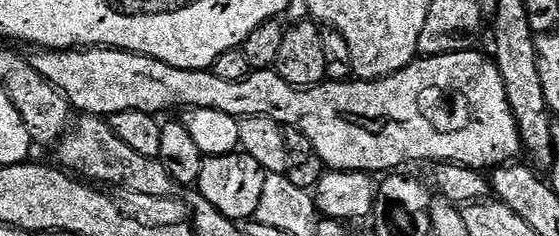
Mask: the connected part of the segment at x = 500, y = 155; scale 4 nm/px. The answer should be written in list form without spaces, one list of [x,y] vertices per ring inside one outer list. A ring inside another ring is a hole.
[[[81,47],[78,49],[40,49],[33,52],[30,60],[34,71],[38,71],[38,75],[42,75],[46,81],[51,83],[55,89],[63,93],[68,104],[73,110],[79,111],[84,115],[93,117],[103,117],[105,119],[112,117],[115,113],[122,111],[142,111],[153,115],[160,115],[163,109],[172,109],[175,105],[184,105],[185,110],[189,109],[209,109],[210,111],[222,111],[226,115],[235,117],[269,117],[280,124],[281,127],[291,127],[302,131],[302,135],[306,135],[306,139],[310,139],[310,143],[314,143],[314,151],[318,151],[318,155],[322,159],[322,163],[328,169],[337,169],[338,171],[358,171],[359,173],[367,173],[369,175],[383,174],[385,171],[396,171],[401,167],[408,167],[411,161],[432,161],[431,163],[443,163],[445,161],[455,161],[458,165],[465,165],[471,169],[487,170],[489,167],[495,167],[501,163],[511,162],[513,159],[519,158],[522,153],[522,138],[520,136],[520,127],[517,125],[514,115],[512,114],[512,102],[508,100],[508,91],[504,86],[504,77],[500,74],[495,60],[491,56],[483,57],[480,51],[476,49],[467,49],[461,53],[451,53],[450,55],[438,55],[437,57],[420,57],[417,60],[411,61],[406,67],[402,67],[402,71],[398,71],[389,77],[383,77],[377,81],[361,81],[359,79],[349,79],[346,81],[329,81],[312,86],[311,89],[297,89],[296,86],[286,83],[286,79],[282,79],[275,68],[258,69],[248,74],[246,79],[241,81],[231,81],[230,79],[218,79],[218,75],[214,75],[206,69],[179,69],[178,67],[170,67],[166,63],[162,63],[153,57],[147,57],[141,53],[131,53],[125,49],[105,49],[103,47]]]

